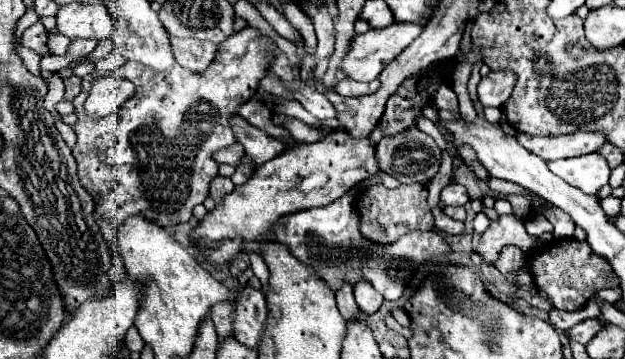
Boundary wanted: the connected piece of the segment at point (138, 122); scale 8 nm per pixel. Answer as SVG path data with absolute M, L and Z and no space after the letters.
M246 26L218 46L214 62L202 74L190 72L178 64L174 66L174 70L170 70L170 74L154 74L154 70L150 70L148 66L126 62L122 68L114 70L114 74L134 82L138 94L130 98L130 102L126 102L126 106L122 106L118 114L110 114L110 118L102 120L88 118L82 104L88 96L90 82L110 72L94 70L90 76L82 78L82 92L72 100L74 114L78 116L78 122L72 126L78 136L72 154L78 164L78 178L94 200L94 216L108 220L114 228L120 228L130 216L142 216L162 228L188 222L192 218L192 208L204 202L204 198L208 196L208 186L218 174L218 162L212 158L214 152L236 142L230 128L230 118L236 114L240 104L248 102L254 96L262 74L266 74L268 64L274 60L272 52L276 48L278 46L270 36L264 36L254 26Z

